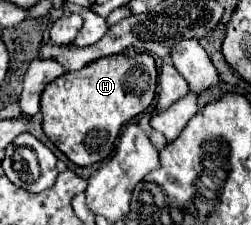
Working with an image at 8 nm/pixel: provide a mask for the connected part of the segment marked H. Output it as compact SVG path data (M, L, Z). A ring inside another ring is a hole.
M122 53L112 55L112 57L108 55L108 57L100 57L92 61L88 67L82 67L76 73L60 75L44 89L42 99L40 99L40 111L44 117L44 123L42 123L44 133L74 165L88 167L88 165L108 159L114 149L120 129L152 105L154 95L156 95L156 75L158 75L156 63L150 53L138 53L134 57L128 57Z

